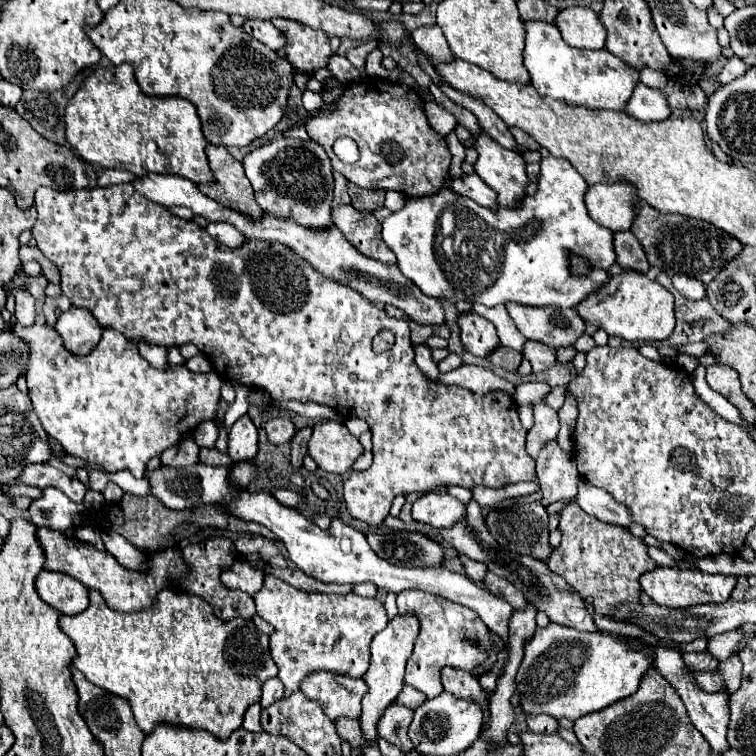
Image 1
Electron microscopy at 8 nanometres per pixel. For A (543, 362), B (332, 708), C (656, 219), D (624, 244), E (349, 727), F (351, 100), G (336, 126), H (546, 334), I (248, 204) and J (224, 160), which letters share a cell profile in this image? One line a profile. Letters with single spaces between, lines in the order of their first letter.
A
B
C
D
E
F G
H
I J

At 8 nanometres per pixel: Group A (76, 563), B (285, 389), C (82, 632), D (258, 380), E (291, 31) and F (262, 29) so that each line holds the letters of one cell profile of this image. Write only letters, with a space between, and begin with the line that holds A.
A
B D
C
E
F

